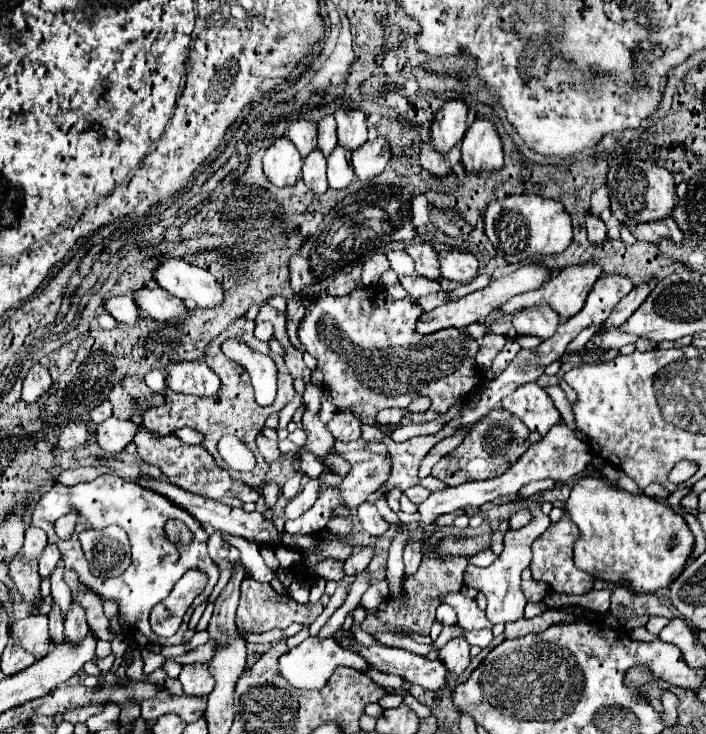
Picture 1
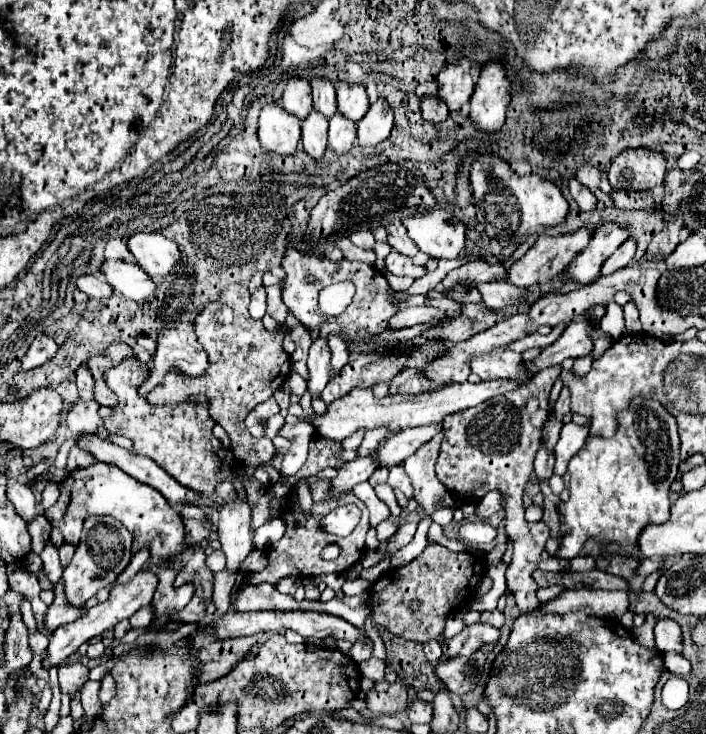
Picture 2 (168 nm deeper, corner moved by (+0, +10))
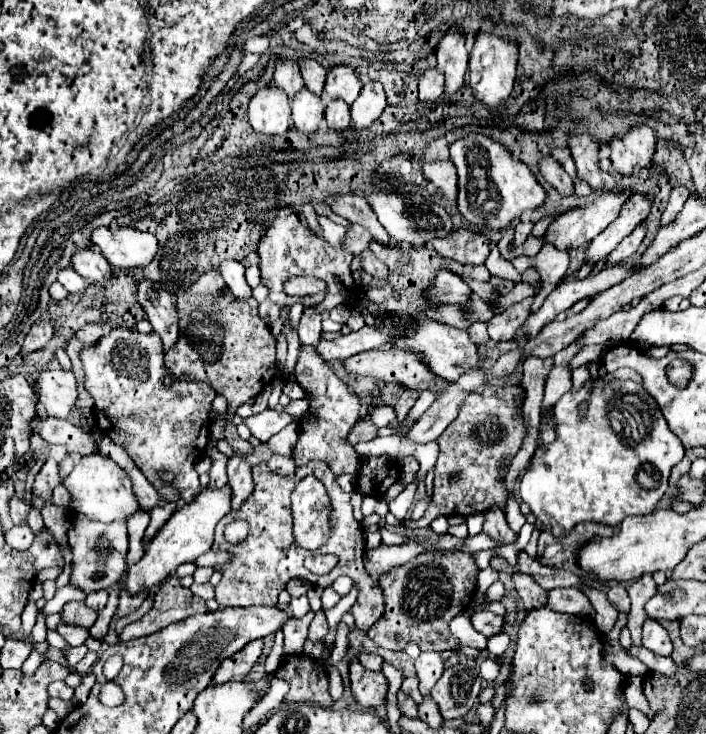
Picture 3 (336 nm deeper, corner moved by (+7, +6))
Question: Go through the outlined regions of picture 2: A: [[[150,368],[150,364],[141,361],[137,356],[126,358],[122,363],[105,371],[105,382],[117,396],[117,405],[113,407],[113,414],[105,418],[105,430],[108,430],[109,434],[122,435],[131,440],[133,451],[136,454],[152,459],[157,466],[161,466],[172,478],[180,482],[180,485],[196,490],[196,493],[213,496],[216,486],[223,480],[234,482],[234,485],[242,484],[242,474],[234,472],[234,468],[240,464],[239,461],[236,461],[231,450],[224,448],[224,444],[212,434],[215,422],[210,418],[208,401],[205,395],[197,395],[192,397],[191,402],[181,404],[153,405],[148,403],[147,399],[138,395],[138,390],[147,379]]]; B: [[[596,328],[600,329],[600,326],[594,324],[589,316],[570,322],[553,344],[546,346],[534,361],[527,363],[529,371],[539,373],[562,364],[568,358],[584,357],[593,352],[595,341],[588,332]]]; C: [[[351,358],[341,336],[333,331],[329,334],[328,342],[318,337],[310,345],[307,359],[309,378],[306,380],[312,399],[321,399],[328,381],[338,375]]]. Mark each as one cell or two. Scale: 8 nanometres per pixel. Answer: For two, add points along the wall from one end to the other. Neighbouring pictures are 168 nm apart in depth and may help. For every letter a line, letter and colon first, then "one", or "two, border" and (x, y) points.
A: one
B: one
C: two, border (327, 342), (326, 345), (330, 351), (330, 372), (328, 375), (330, 379)

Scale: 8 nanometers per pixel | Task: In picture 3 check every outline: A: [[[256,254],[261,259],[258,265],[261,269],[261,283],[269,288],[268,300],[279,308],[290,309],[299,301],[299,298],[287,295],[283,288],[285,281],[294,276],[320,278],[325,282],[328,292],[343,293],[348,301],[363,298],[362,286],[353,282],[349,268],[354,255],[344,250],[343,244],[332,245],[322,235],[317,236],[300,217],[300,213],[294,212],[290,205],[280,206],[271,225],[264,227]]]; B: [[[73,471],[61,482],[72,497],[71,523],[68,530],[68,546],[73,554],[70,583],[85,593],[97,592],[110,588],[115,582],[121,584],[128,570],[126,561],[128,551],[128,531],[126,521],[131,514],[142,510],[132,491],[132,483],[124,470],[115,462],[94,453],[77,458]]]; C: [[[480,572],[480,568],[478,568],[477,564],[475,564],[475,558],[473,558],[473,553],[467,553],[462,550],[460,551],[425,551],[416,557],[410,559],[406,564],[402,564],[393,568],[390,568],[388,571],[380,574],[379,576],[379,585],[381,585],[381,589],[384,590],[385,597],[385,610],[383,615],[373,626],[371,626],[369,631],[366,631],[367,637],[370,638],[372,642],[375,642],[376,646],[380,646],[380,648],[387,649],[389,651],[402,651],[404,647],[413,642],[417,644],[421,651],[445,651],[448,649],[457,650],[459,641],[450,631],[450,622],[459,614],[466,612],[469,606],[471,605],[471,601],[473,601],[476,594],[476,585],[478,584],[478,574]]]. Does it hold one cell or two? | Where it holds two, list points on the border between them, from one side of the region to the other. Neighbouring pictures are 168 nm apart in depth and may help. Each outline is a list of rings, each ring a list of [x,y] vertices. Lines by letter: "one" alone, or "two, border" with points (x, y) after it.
A: one
B: two, border (71, 513), (82, 513), (101, 521), (121, 520), (125, 522)
C: one

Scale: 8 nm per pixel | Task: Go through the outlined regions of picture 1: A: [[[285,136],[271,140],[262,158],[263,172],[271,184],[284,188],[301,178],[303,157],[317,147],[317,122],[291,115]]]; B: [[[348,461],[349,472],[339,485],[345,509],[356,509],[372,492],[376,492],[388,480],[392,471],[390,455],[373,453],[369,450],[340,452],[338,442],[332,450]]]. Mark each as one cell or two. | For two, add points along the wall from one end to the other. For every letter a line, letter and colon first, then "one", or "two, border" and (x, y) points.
A: two, border (285, 136), (295, 146), (303, 156)
B: one

